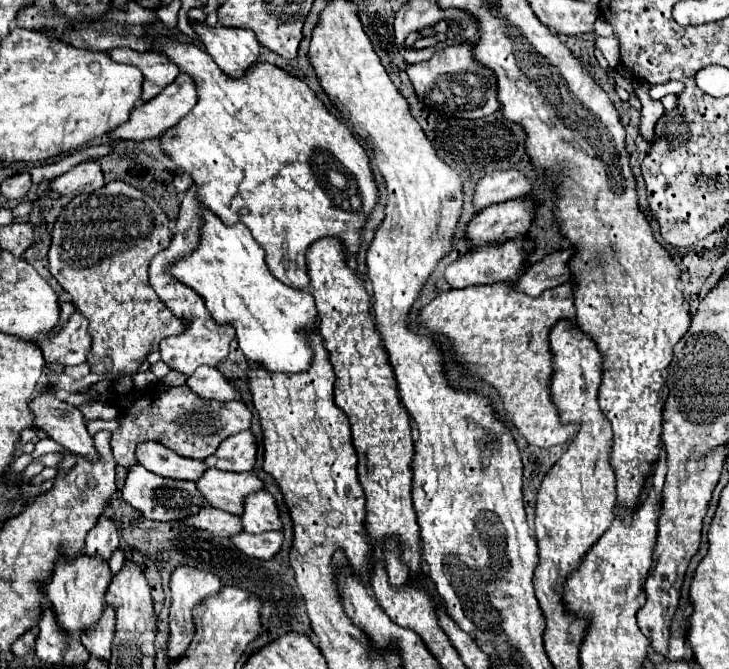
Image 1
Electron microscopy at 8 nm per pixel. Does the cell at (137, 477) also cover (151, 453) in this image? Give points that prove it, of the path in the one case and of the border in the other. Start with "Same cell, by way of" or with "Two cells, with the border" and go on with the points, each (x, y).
Two cells, with the border (139, 463), (146, 470), (164, 476), (164, 478), (196, 481)

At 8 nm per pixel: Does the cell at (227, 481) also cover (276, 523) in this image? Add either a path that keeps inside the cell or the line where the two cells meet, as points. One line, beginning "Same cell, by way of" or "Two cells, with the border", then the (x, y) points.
Two cells, with the border (240, 517), (244, 513), (244, 502), (247, 501), (247, 497), (251, 496), (253, 493), (261, 493), (264, 491)

